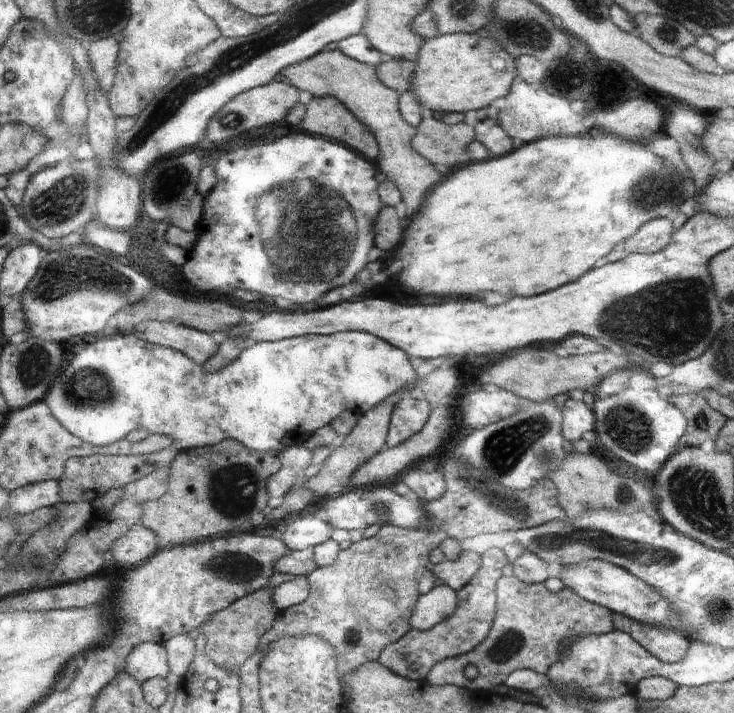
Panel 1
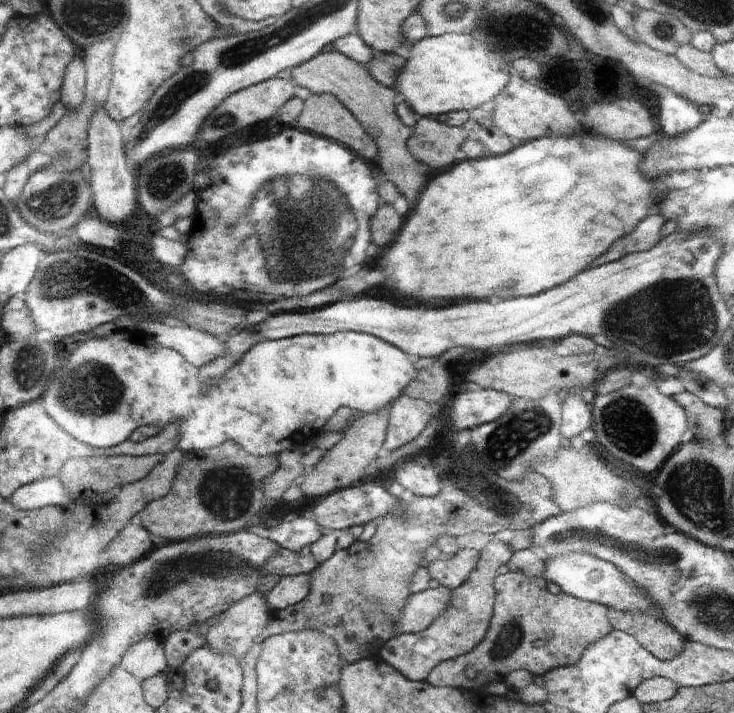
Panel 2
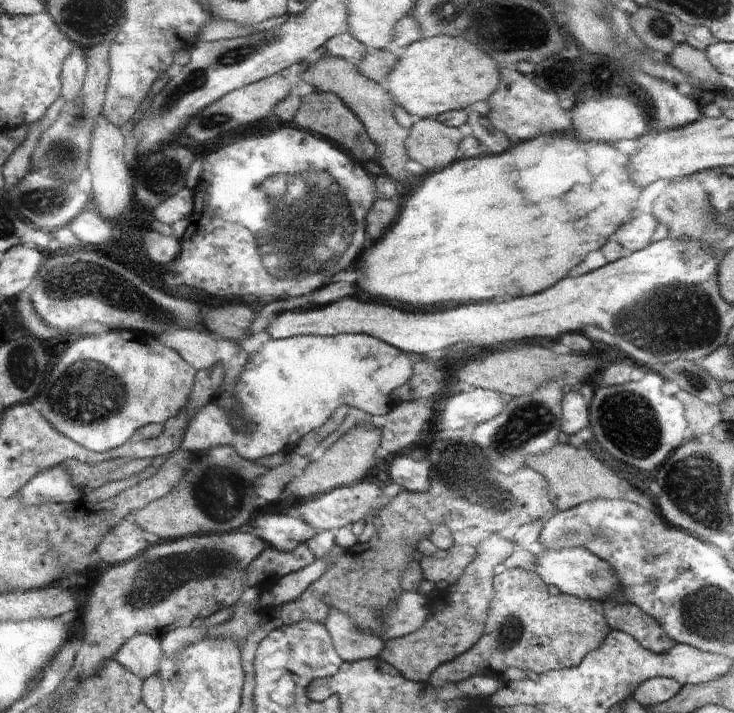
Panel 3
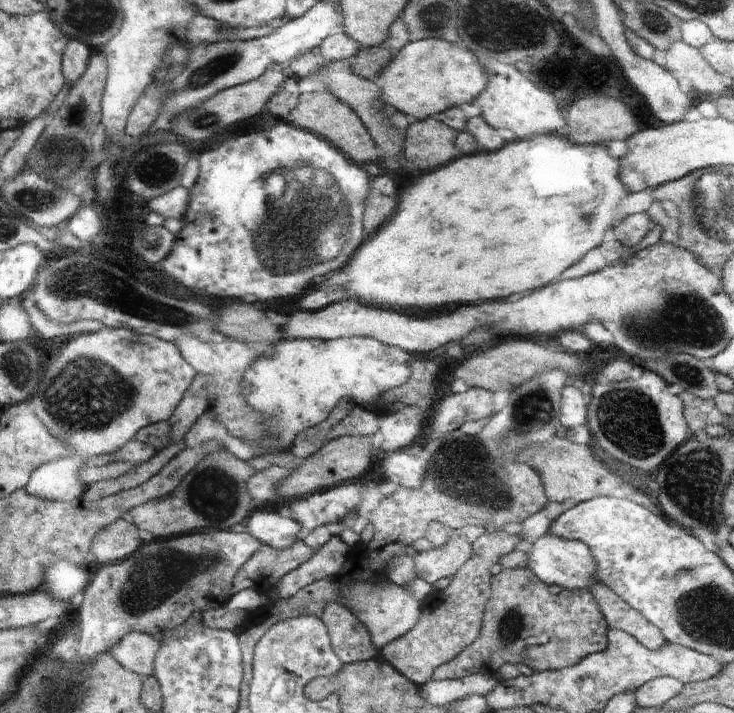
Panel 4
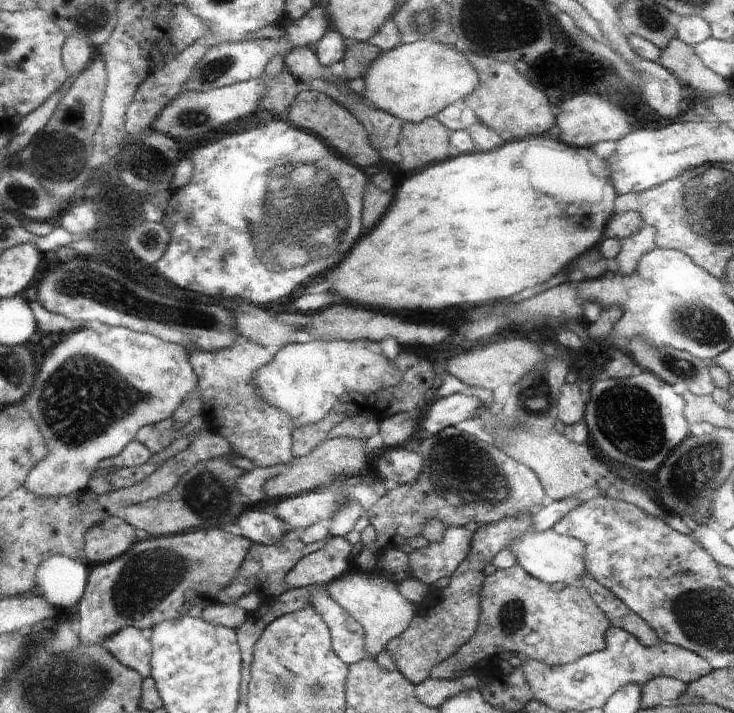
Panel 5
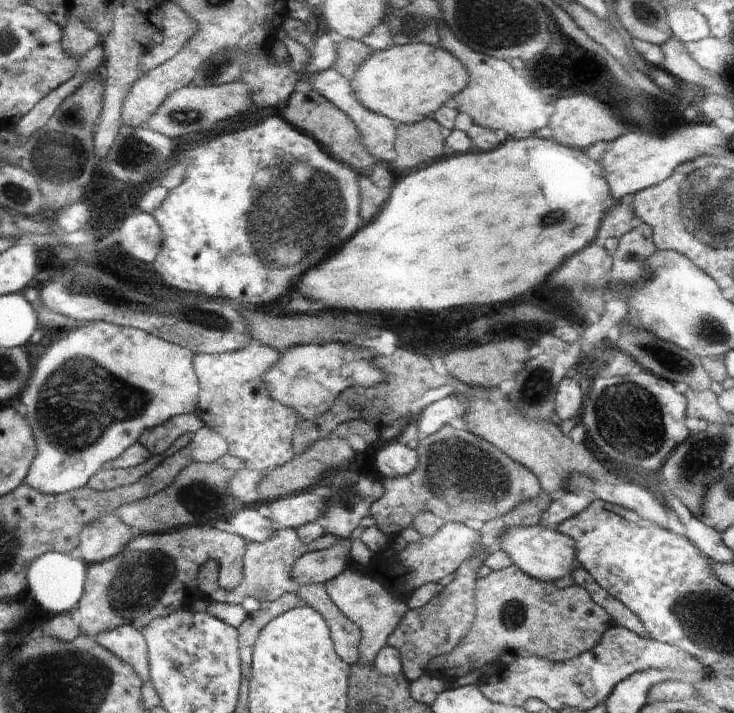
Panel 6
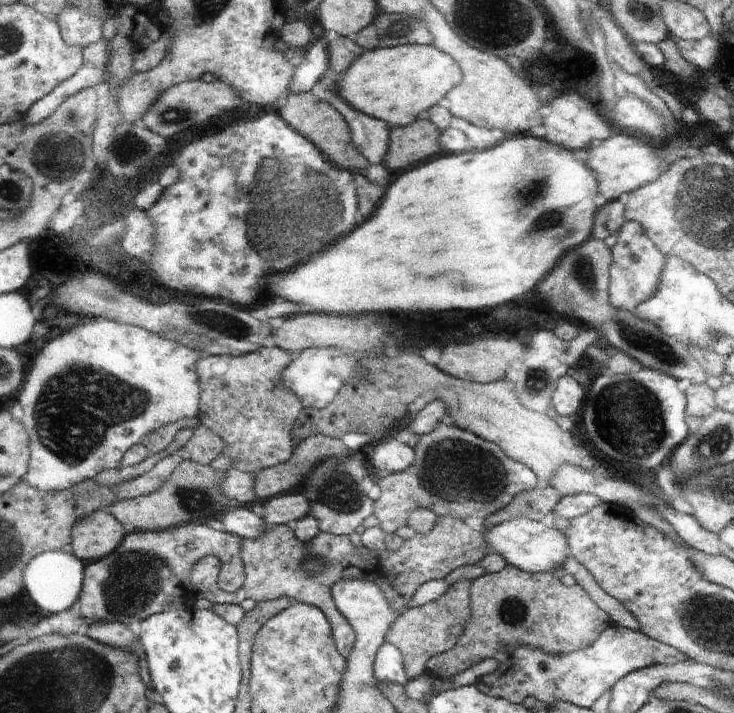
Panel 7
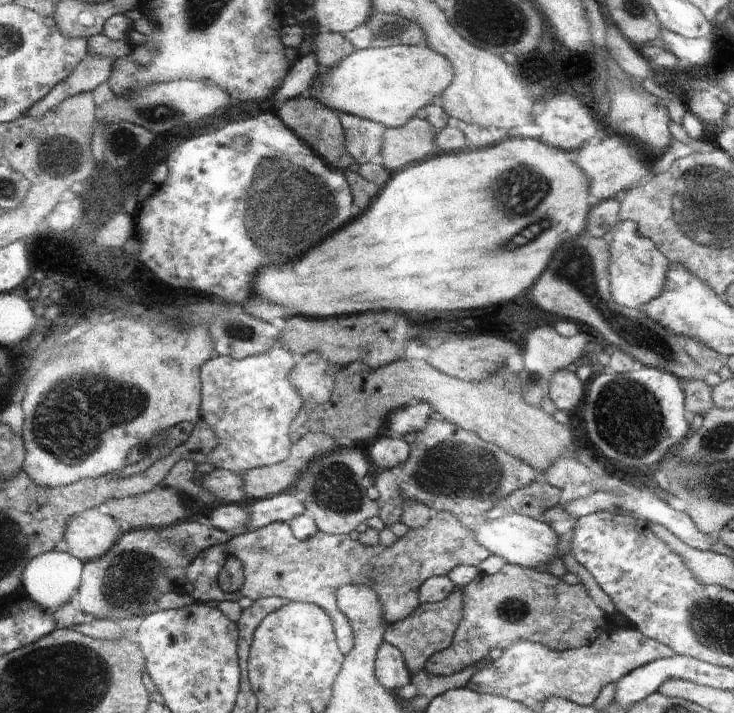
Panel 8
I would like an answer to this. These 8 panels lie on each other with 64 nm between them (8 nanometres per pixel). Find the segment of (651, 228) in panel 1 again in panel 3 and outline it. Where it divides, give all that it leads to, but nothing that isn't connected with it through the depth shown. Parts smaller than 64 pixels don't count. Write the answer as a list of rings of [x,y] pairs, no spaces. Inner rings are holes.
[[[638,213],[636,218],[632,218],[632,222],[628,222],[628,226],[619,229],[620,236],[614,239],[628,250],[640,250],[646,248],[652,243],[652,233],[656,230],[660,222],[655,216],[647,213]]]

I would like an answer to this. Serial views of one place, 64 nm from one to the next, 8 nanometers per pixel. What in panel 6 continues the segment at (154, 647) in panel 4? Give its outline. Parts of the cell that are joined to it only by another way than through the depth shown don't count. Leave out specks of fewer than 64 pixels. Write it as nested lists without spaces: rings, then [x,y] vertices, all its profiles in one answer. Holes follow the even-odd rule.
[[[132,625],[119,626],[118,629],[98,634],[95,641],[111,650],[112,654],[119,655],[124,662],[135,667],[136,671],[140,670],[140,678],[144,678],[144,682],[150,680],[150,661],[146,660],[149,648],[143,630],[139,631]]]

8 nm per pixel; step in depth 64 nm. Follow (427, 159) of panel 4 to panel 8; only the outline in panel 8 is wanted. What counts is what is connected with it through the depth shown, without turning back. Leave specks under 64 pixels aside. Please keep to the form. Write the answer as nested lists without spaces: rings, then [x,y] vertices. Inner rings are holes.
[[[412,118],[408,126],[390,128],[384,132],[381,155],[383,166],[389,172],[402,170],[406,164],[434,154],[440,154],[440,148],[434,144],[434,134],[426,120]]]

